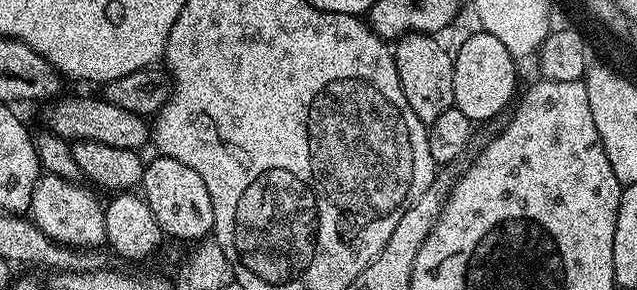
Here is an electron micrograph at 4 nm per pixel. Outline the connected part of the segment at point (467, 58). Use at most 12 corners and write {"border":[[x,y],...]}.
{"border":[[494,35],[455,50],[454,108],[473,123],[517,96],[517,58]]}

